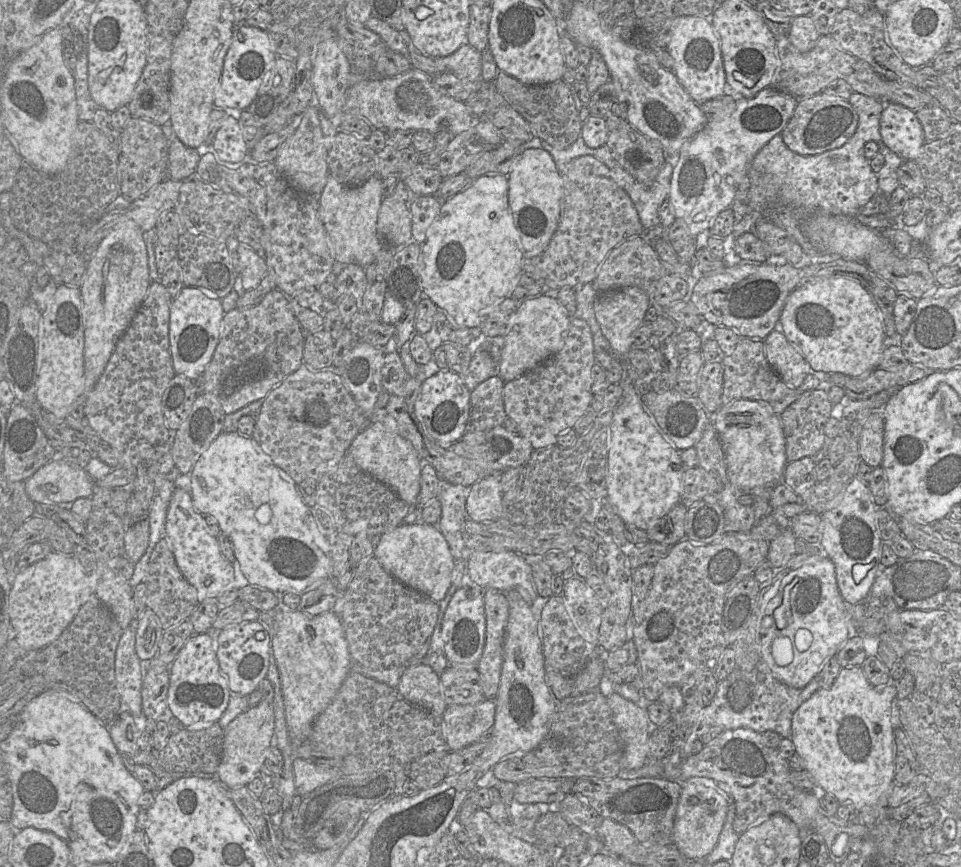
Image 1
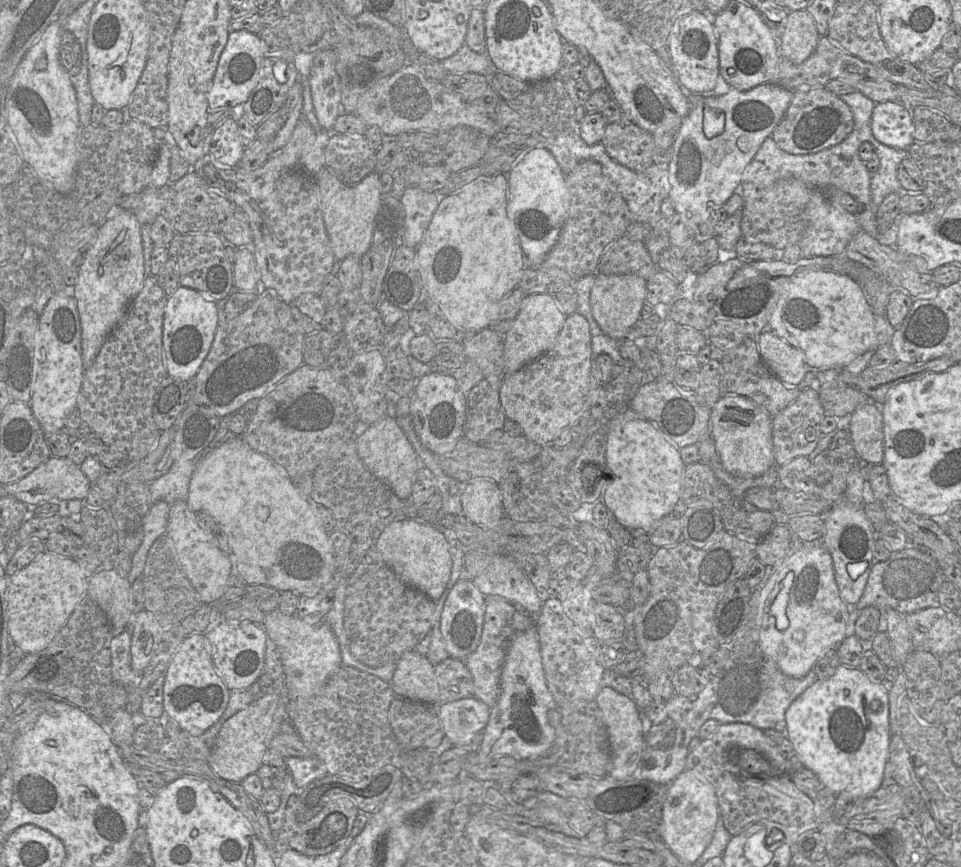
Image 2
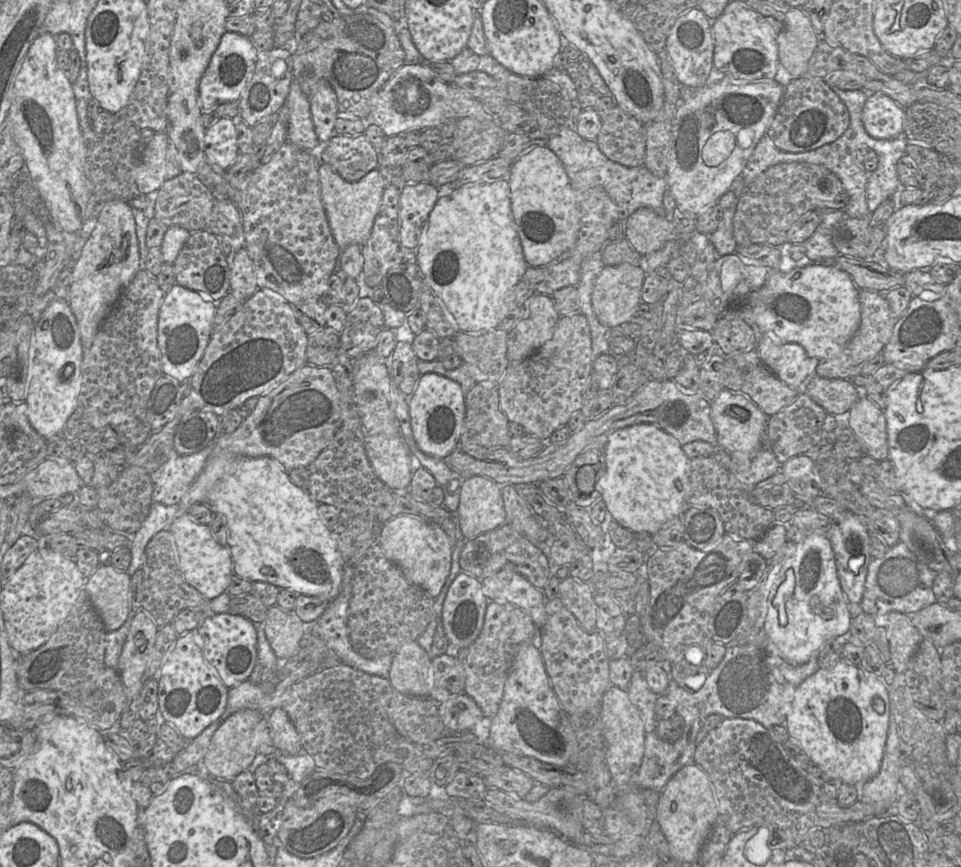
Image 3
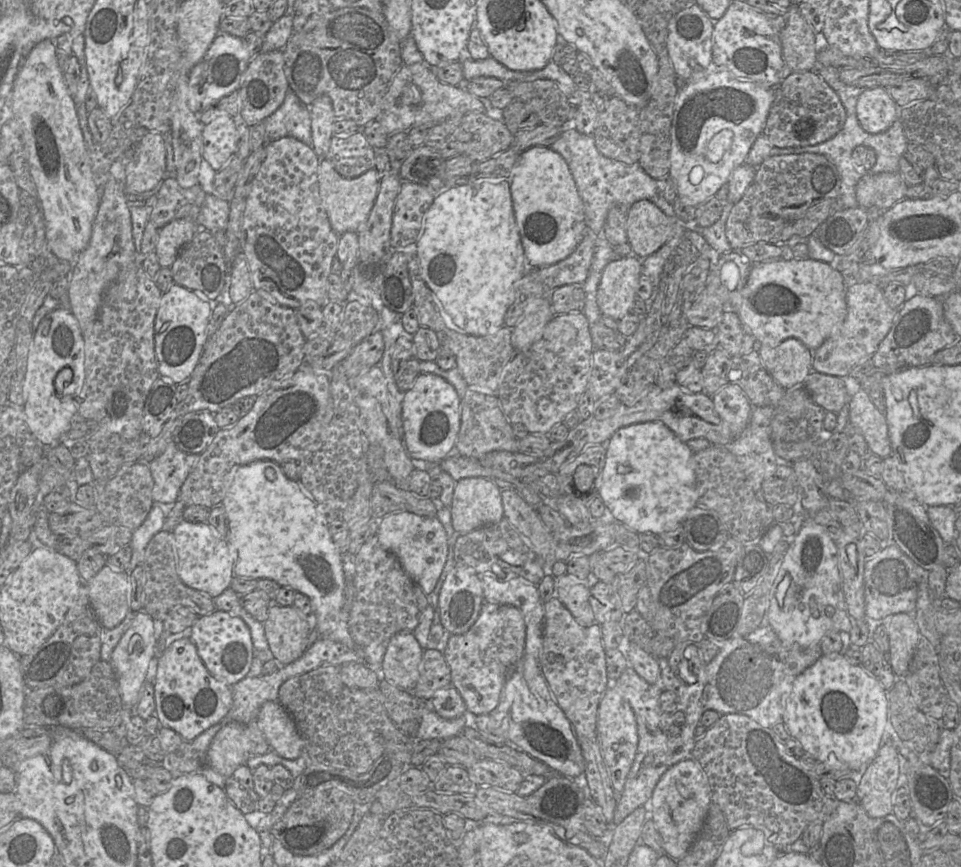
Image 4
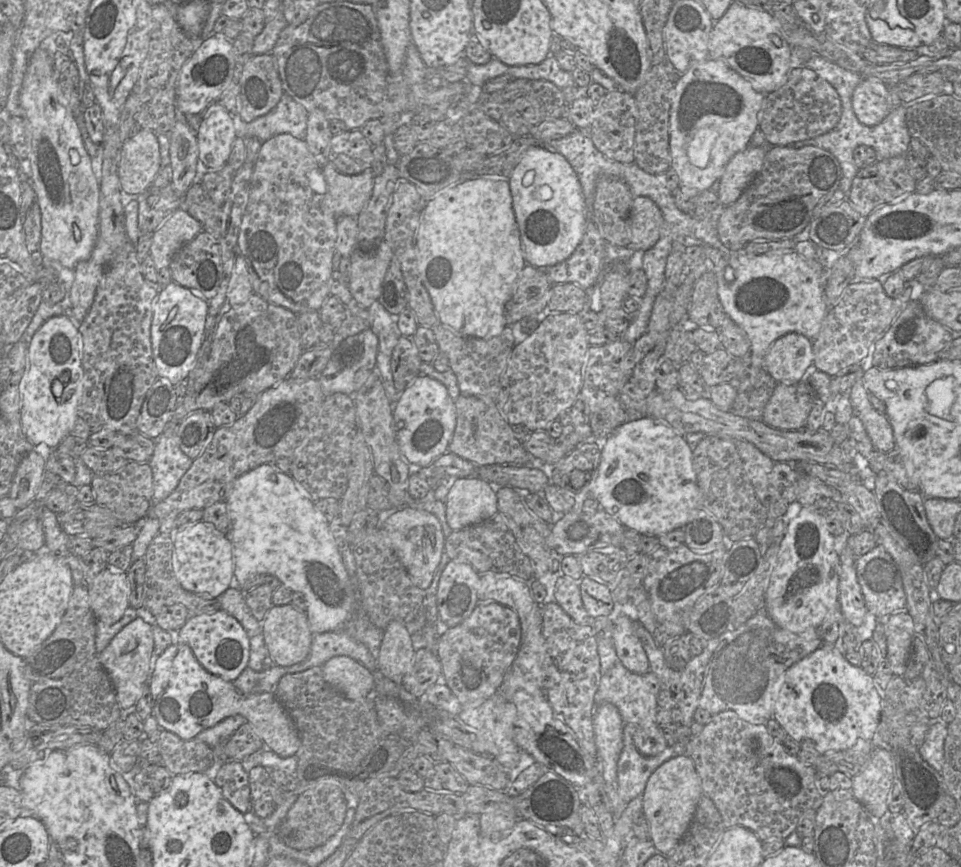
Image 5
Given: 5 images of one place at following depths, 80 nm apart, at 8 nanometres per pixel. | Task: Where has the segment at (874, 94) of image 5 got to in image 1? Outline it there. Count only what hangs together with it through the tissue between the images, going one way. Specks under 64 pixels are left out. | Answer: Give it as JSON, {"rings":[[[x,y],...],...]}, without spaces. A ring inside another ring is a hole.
{"rings":[[[886,103],[880,115],[884,145],[904,161],[915,161],[925,143],[923,128],[915,112],[896,103]]]}

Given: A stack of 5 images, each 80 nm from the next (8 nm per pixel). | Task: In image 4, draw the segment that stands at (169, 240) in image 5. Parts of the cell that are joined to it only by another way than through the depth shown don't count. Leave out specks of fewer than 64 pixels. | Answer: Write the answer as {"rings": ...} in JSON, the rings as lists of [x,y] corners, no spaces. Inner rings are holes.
{"rings":[[[188,218],[172,220],[161,228],[155,249],[160,266],[171,267],[181,248],[192,240],[199,229],[197,222]]]}

